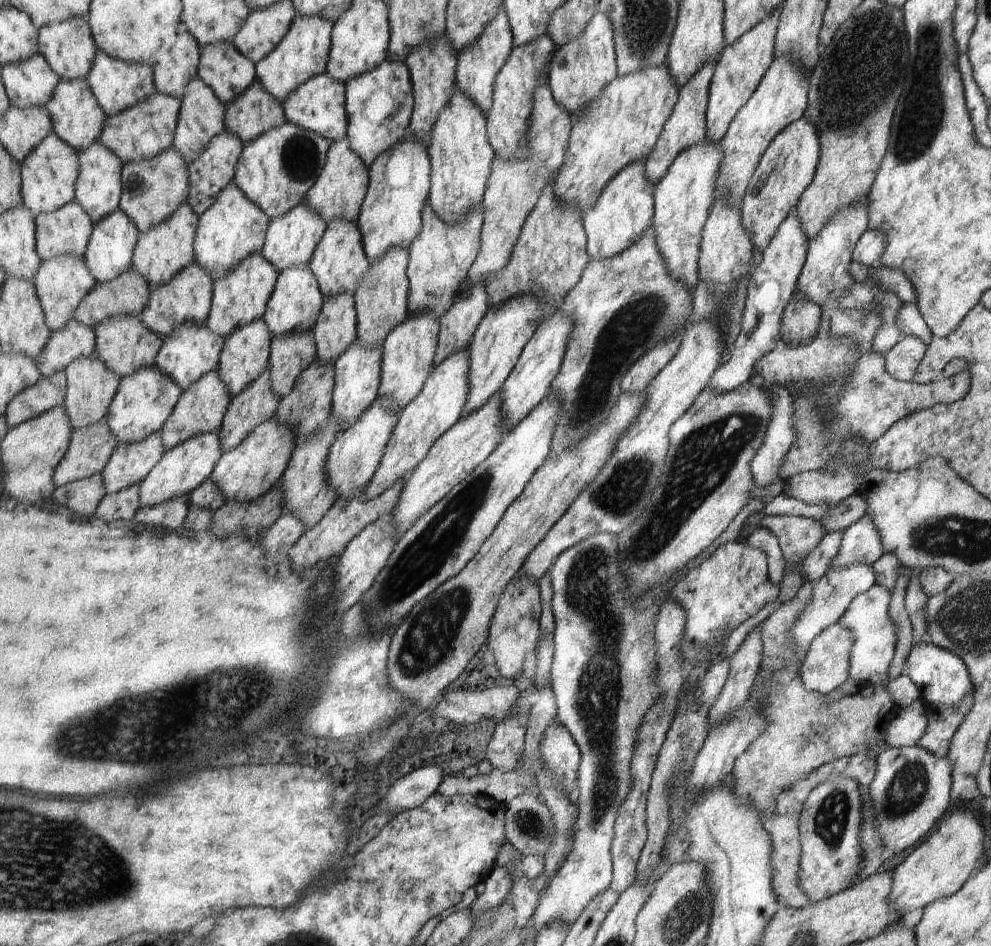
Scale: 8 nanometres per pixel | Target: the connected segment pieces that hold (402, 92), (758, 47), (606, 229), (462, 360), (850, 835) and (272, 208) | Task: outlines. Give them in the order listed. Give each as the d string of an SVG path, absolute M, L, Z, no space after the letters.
M390 53L383 63L358 75L346 86L346 112L350 122L347 136L367 166L373 165L382 153L406 138L414 111L414 83L410 68L403 58L391 59Z
M781 6L773 8L758 24L755 24L738 41L726 45L720 51L717 66L710 82L706 110L705 141L719 141L730 127L735 114L749 101L765 70L774 60L774 37L780 18Z
M650 156L623 168L602 191L597 203L584 214L591 259L609 259L634 246L654 224L656 184L646 174Z
M469 344L469 348L465 347L457 350L444 362L435 365L423 391L402 410L394 436L390 439L386 454L382 459L382 466L368 486L366 494L369 498L379 497L387 490L390 490L399 480L409 478L414 473L414 469L420 466L421 462L430 454L431 448L443 437L443 434L446 434L454 425L457 425L457 422L464 416L464 409L470 400L470 393L472 392L472 386L469 384L471 371L470 346L471 344Z
M831 776L816 785L803 802L798 815L800 858L796 876L798 888L809 903L842 892L859 877L863 859L860 831L864 812L858 782L853 777Z
M287 120L244 146L242 158L239 158L238 161L234 182L246 192L248 197L263 208L270 219L280 217L305 202L307 194L319 181L322 171L325 169L331 146L332 144L322 135Z

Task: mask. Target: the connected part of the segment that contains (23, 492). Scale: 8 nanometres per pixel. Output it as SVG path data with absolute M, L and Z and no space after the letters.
M64 404L20 426L7 428L6 437L1 441L1 460L5 462L3 476L7 480L5 492L31 504L54 496L57 488L55 472L66 458L73 438L74 428Z

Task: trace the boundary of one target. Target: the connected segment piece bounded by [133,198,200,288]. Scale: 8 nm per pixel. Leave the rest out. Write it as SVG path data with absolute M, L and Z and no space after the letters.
M187 198L187 201L174 214L141 235L135 248L133 266L146 278L151 288L168 283L181 270L195 262L194 241L199 220L199 214L191 207Z

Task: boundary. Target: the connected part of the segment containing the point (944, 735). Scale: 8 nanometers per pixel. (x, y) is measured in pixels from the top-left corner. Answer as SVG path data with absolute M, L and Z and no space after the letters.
M966 695L966 698L955 707L935 707L926 703L927 727L915 745L931 752L934 756L945 757L953 734L963 723L966 713L971 708L972 698L969 695Z

